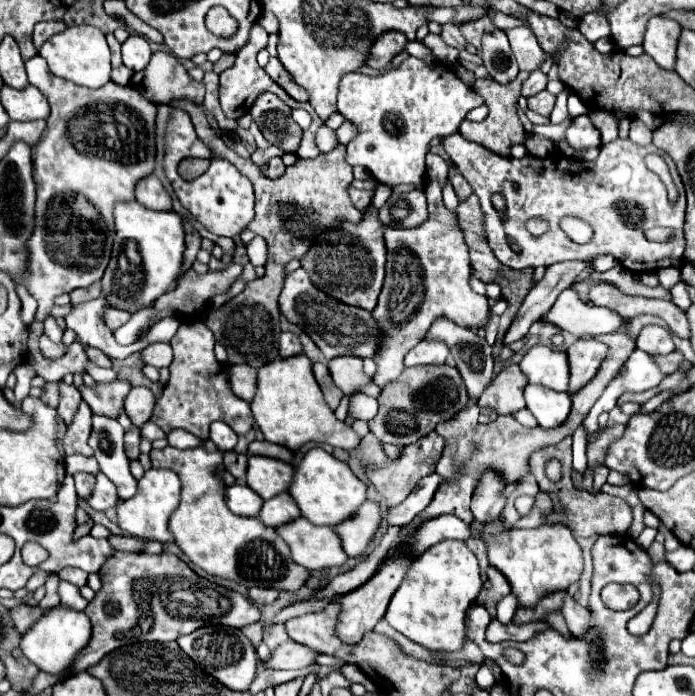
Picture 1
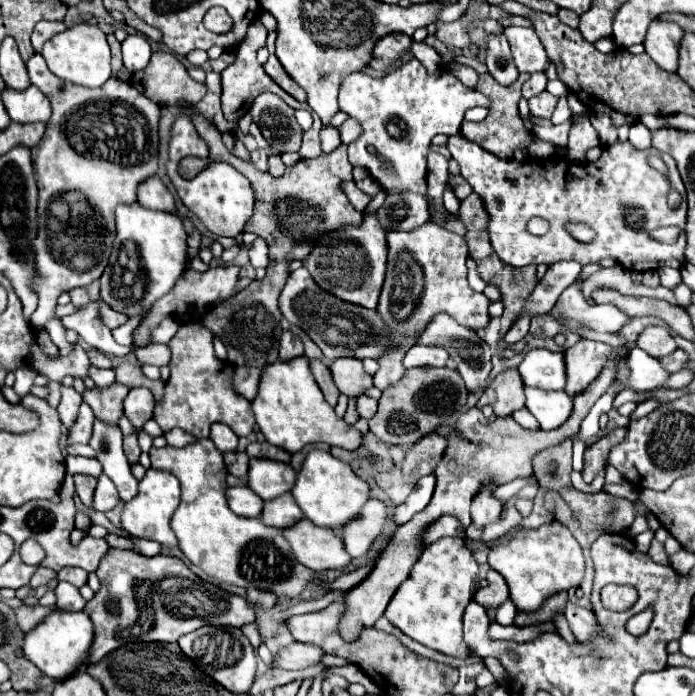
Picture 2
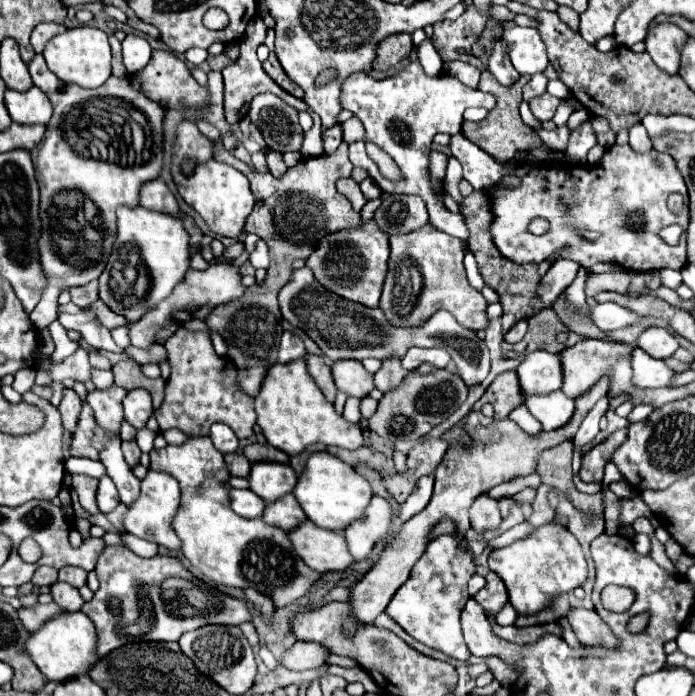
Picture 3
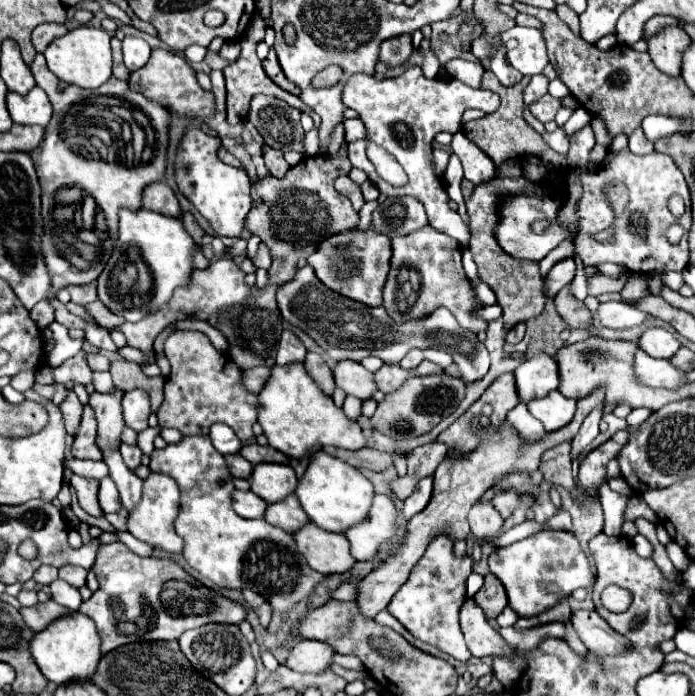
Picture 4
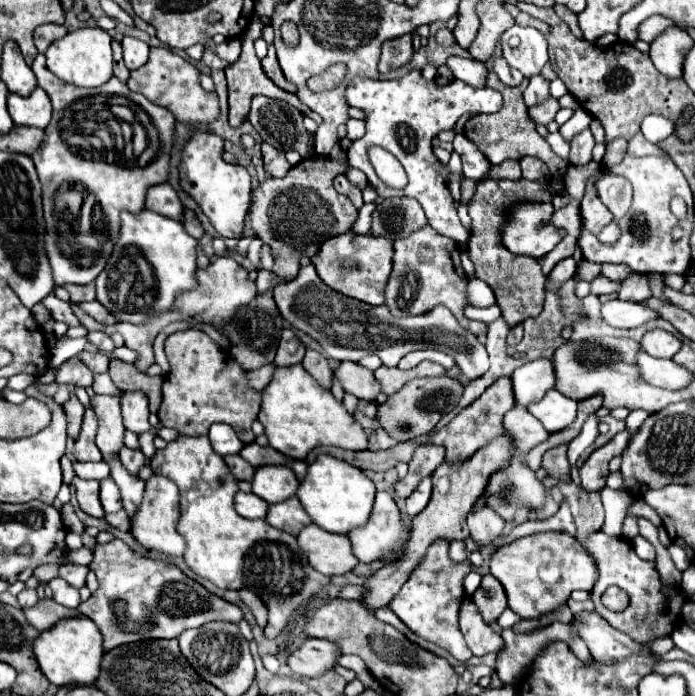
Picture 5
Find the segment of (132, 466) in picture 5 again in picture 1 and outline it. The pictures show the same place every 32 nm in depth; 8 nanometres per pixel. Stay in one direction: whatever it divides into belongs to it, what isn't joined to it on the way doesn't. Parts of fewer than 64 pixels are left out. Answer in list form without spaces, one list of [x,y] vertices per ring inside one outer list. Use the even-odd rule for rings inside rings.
[[[132,426],[132,430],[124,436],[124,450],[126,450],[128,460],[138,460],[138,456],[140,456],[138,444],[140,444],[140,430],[136,426]]]

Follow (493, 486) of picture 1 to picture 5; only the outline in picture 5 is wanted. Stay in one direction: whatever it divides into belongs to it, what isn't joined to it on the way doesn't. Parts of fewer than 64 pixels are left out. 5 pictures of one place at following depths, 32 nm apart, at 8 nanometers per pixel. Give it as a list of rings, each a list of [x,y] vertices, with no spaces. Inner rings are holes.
[[[482,506],[480,510],[470,514],[468,528],[470,528],[470,538],[482,548],[482,546],[490,546],[496,538],[502,536],[504,520],[500,520],[496,512],[490,512],[490,508]]]

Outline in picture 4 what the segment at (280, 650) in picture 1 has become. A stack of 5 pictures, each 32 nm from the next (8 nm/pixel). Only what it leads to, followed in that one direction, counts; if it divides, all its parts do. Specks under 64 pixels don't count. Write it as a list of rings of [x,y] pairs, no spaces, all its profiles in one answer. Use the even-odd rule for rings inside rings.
[[[300,640],[286,658],[286,666],[294,672],[308,672],[308,674],[320,674],[322,670],[328,670],[332,666],[334,648],[322,640]]]

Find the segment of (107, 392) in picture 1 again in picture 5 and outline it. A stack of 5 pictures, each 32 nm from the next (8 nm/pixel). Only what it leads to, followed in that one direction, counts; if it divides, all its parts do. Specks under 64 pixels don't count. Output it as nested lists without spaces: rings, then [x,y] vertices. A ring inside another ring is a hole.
[[[94,396],[92,398],[92,408],[98,416],[98,436],[96,436],[96,446],[100,448],[102,456],[104,456],[104,462],[112,462],[120,450],[124,448],[124,424],[122,424],[122,414],[120,414],[120,398],[116,396]]]

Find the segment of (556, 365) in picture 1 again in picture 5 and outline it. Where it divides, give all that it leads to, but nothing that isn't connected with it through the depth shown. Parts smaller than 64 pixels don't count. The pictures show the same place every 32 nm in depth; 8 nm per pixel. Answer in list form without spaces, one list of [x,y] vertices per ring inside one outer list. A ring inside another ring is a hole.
[[[532,360],[520,366],[512,374],[514,404],[528,408],[532,402],[542,400],[542,396],[554,388],[554,368],[550,360]]]

